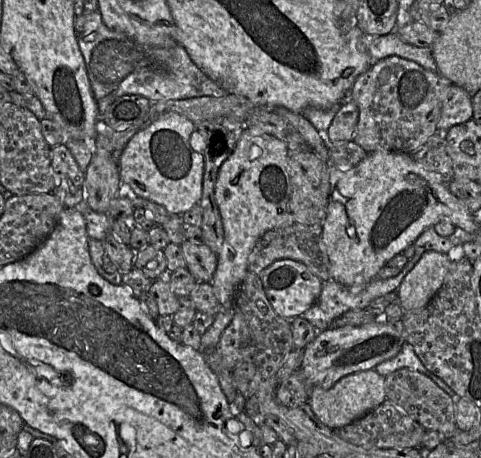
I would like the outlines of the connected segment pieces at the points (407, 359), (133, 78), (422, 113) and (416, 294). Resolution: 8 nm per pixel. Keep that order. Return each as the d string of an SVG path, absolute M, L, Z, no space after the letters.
M407 342L402 345L401 350L395 357L381 362L374 368L374 370L379 375L386 377L392 372L402 368L417 371L425 375L430 380L432 380L440 389L442 389L448 396L450 396L450 398L456 395L440 378L429 372L424 367L424 365L416 355L413 347Z
M99 11L83 15L86 22L83 32L78 35L78 45L85 61L99 116L103 116L110 105L124 95L143 96L154 104L160 101L221 97L228 94L192 61L182 45L157 48L141 44L122 32L109 29Z
M389 56L385 59L372 61L372 64L368 67L368 69L363 72L361 75L353 83L349 93L348 98L355 102L358 108L358 121L356 130L354 132L352 141L363 148L368 154L385 150L385 151L394 151L394 152L404 152L408 154L412 154L416 152L419 148L421 148L434 134L438 132L437 123L440 116L441 111L441 103L443 100L443 94L445 93L445 89L450 85L454 85L450 80L440 75L437 71L429 71L419 64L406 60L397 56Z
M425 252L397 290L402 309L408 312L426 306L443 285L451 264L446 254Z

